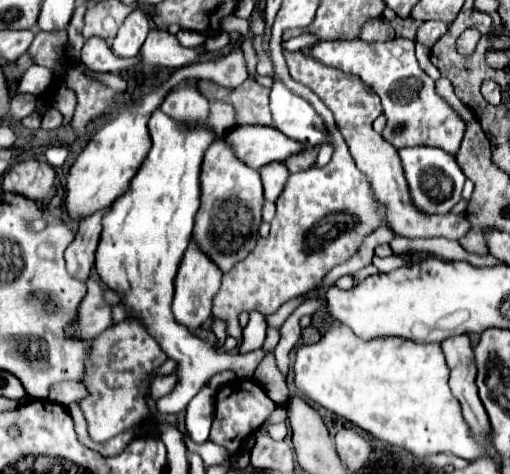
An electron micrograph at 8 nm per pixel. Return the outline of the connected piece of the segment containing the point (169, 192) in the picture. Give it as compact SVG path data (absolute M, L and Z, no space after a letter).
M156 110L152 114L152 118L148 122L148 130L152 136L152 148L150 148L144 164L132 178L130 188L122 196L118 196L116 202L112 204L112 208L108 208L108 212L104 214L104 220L102 220L104 230L102 230L102 238L100 238L100 244L96 250L96 272L106 286L110 286L112 290L118 290L124 296L124 306L128 308L130 316L140 318L144 322L144 326L148 328L148 332L156 338L160 348L166 352L166 356L176 362L174 374L178 376L178 384L170 394L162 396L156 402L154 416L158 418L164 414L184 412L188 402L204 388L204 384L222 370L234 368L240 378L252 378L256 366L270 352L264 348L258 348L248 354L228 354L222 348L218 348L216 342L202 340L200 336L190 332L186 326L180 326L172 318L170 304L172 304L172 296L174 296L174 276L178 272L178 264L190 244L190 236L194 230L194 216L200 208L200 166L202 166L206 148L214 142L214 132L206 124L176 122L162 110Z

